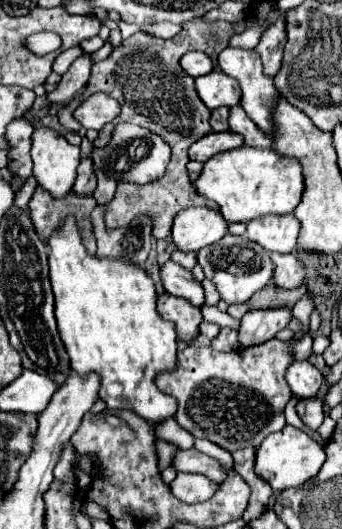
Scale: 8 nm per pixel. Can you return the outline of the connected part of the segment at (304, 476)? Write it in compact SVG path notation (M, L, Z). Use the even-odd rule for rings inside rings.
M285 426L279 432L273 432L271 436L267 436L261 446L257 448L255 454L255 474L265 480L273 492L283 492L287 488L299 488L301 484L305 484L309 478L317 476L317 472L321 470L323 462L325 462L325 450L319 442L315 442L309 434L305 434L299 428L293 426Z

